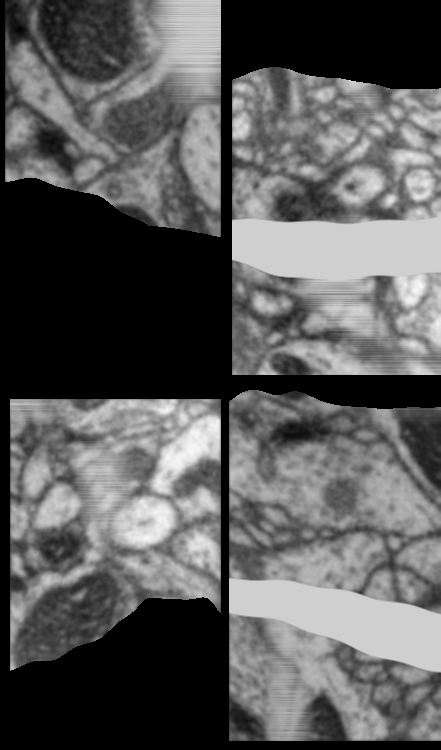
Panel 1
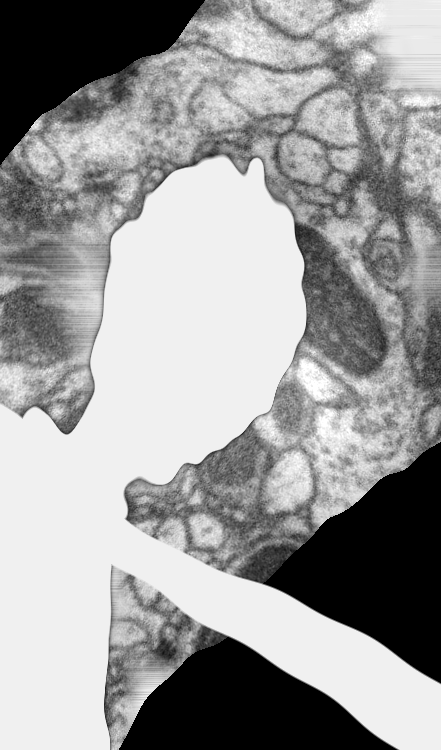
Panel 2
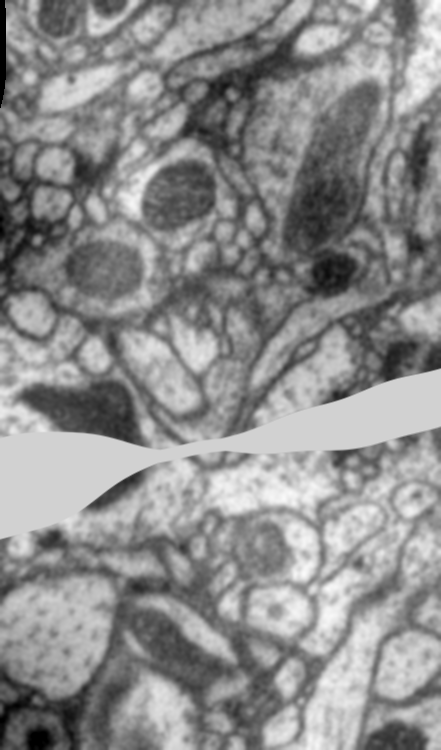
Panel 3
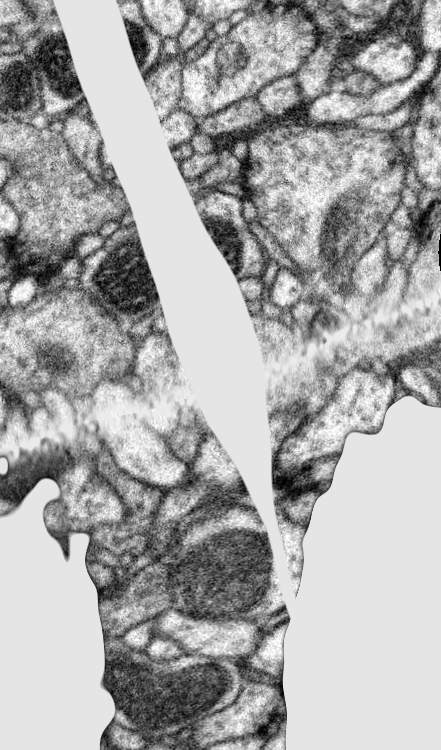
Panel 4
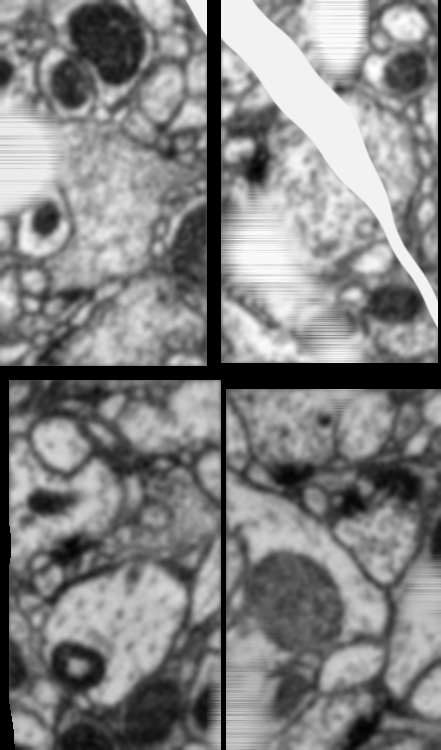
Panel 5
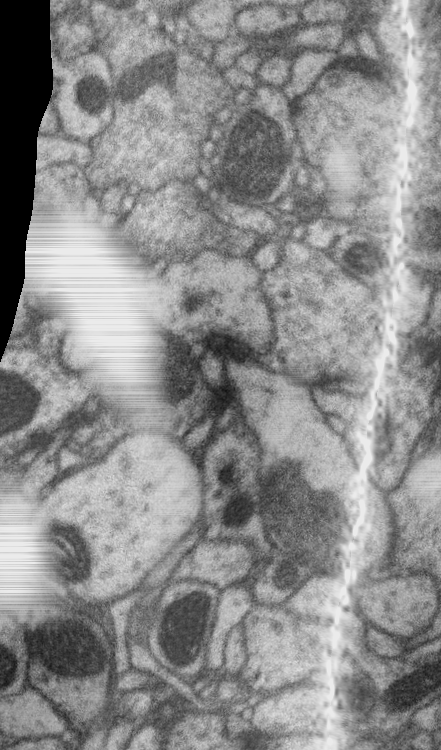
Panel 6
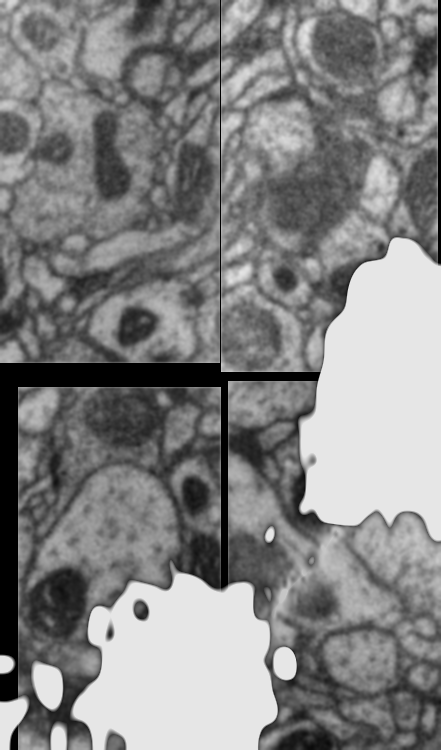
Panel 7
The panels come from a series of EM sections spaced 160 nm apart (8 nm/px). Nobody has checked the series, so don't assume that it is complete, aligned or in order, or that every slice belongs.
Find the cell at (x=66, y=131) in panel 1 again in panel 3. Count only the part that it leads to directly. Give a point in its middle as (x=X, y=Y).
(x=96, y=357)

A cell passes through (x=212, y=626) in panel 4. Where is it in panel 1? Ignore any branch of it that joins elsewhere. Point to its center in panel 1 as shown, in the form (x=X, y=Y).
(x=440, y=556)

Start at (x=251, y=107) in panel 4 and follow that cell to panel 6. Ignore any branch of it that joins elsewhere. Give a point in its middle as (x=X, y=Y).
(x=328, y=10)

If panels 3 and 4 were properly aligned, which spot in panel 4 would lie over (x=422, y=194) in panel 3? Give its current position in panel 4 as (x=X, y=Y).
(x=424, y=270)

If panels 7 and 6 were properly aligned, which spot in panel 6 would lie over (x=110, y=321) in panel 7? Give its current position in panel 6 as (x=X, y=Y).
(x=166, y=281)

